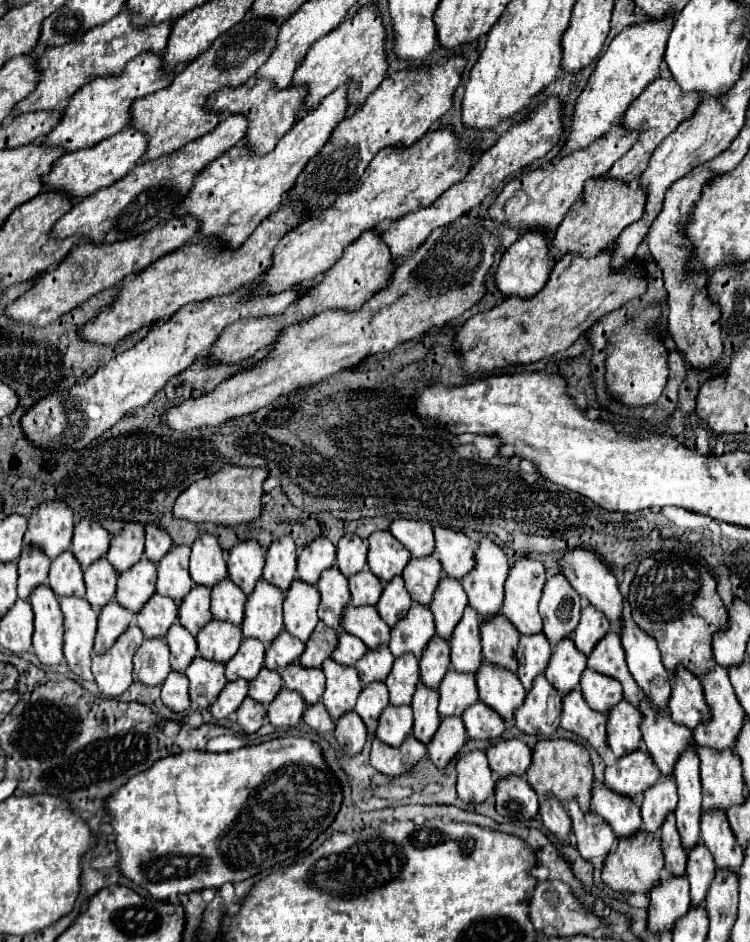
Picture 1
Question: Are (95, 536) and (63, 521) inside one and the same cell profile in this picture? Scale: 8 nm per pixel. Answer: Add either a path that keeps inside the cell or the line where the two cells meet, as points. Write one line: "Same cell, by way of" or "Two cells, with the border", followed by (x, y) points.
Two cells, with the border (70, 549), (74, 535), (74, 524), (76, 524), (77, 519)

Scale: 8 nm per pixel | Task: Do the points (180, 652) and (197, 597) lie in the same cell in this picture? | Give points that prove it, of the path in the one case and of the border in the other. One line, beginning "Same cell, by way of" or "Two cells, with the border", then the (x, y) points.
Two cells, with the border (177, 621), (181, 622), (181, 625), (183, 625), (185, 629), (188, 629), (195, 636)

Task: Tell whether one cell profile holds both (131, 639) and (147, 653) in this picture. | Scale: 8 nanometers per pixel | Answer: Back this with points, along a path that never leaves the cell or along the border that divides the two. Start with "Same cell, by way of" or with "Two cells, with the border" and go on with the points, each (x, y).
Two cells, with the border (134, 673), (134, 665), (132, 662), (133, 657), (135, 656), (137, 649), (141, 646), (141, 643), (146, 638)

